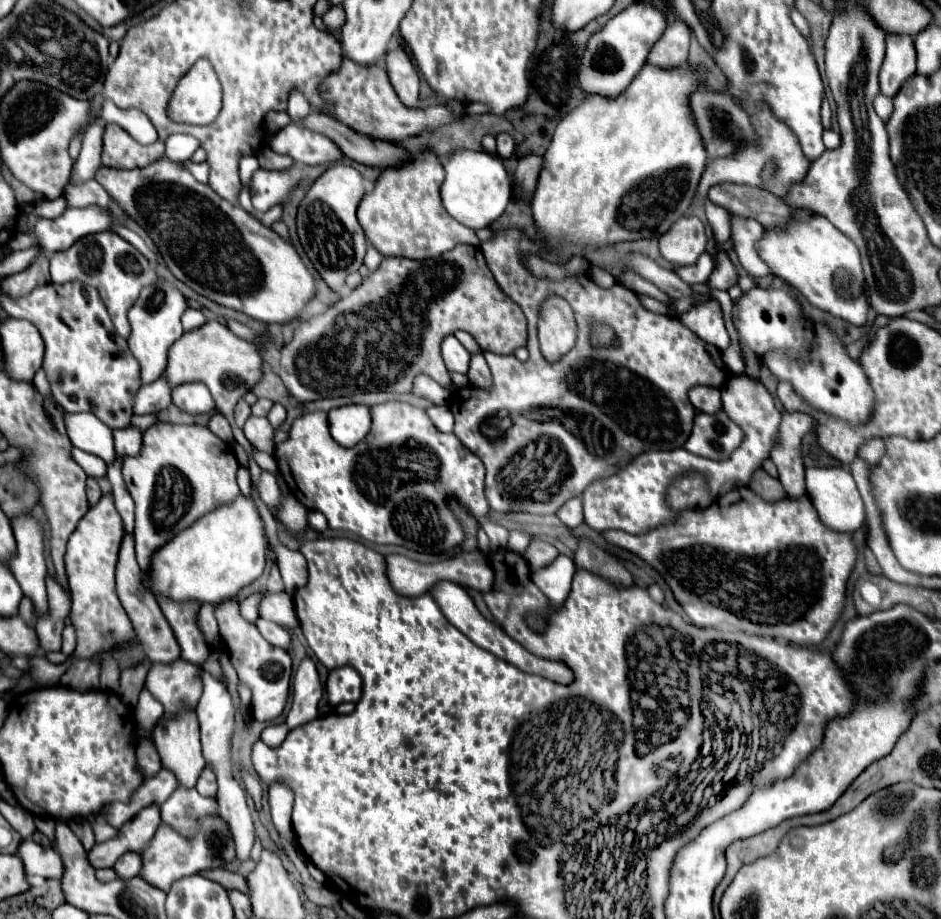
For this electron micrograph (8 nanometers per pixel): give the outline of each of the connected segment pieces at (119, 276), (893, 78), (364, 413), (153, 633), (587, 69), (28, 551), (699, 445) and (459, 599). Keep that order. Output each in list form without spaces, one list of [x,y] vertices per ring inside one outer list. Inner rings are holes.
[[[102,231],[96,235],[88,235],[84,239],[78,239],[68,251],[58,251],[50,257],[50,275],[52,283],[68,283],[68,281],[80,281],[86,285],[92,285],[98,289],[112,323],[116,327],[116,333],[128,339],[130,335],[130,323],[126,319],[128,309],[138,299],[142,287],[152,285],[158,281],[156,271],[150,267],[146,257],[138,253],[128,241],[118,237],[116,233]]]
[[[886,33],[886,57],[880,67],[880,91],[894,97],[900,85],[916,73],[916,49],[912,35]]]
[[[366,405],[338,407],[328,413],[328,427],[332,439],[342,447],[352,447],[360,443],[372,425],[370,409]]]
[[[130,535],[124,537],[122,547],[120,547],[120,555],[118,555],[118,565],[116,565],[116,593],[118,599],[124,607],[124,611],[128,613],[132,627],[136,631],[136,637],[146,653],[146,657],[150,659],[150,663],[172,663],[180,657],[180,647],[176,643],[176,637],[172,633],[172,629],[168,627],[168,621],[164,619],[154,595],[150,595],[150,591],[144,587],[142,583],[142,571],[136,563],[136,555],[134,555],[134,539]]]
[[[636,1],[624,11],[620,11],[596,35],[590,37],[582,55],[582,63],[578,67],[580,89],[588,95],[600,93],[606,97],[616,97],[618,93],[622,93],[646,63],[648,51],[660,39],[666,25],[668,23],[664,11],[646,1]]]
[[[30,515],[16,517],[12,521],[16,537],[16,557],[10,561],[12,575],[20,583],[24,597],[34,605],[34,615],[48,615],[48,597],[46,597],[46,557],[42,543],[42,527]]]
[[[720,409],[714,415],[700,413],[694,419],[694,429],[684,449],[712,461],[728,459],[744,441],[744,431]]]
[[[452,581],[436,583],[436,585],[432,587],[432,595],[434,595],[434,599],[438,601],[442,613],[450,619],[450,623],[456,625],[456,627],[458,627],[466,637],[470,637],[478,647],[482,647],[482,649],[494,653],[496,657],[500,657],[500,659],[504,659],[504,661],[508,661],[508,663],[512,663],[512,665],[516,665],[516,667],[522,669],[524,673],[540,675],[540,677],[552,679],[554,683],[560,683],[560,685],[570,685],[570,683],[574,681],[574,673],[572,673],[572,669],[570,669],[568,665],[564,665],[564,663],[560,663],[560,661],[546,661],[546,659],[534,657],[534,655],[528,653],[520,643],[516,643],[514,639],[510,639],[500,627],[496,627],[496,625],[490,623],[488,619],[484,619],[482,613],[480,613],[480,611],[476,609],[476,605],[472,603],[472,599],[468,597],[468,593],[466,593],[460,585],[456,585],[456,583],[452,583]]]

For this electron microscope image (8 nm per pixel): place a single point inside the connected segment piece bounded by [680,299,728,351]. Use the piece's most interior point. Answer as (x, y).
(707, 321)

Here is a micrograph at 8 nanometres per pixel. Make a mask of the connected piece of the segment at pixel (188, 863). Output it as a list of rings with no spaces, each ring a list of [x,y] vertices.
[[[204,817],[200,819],[200,833],[194,839],[186,839],[178,835],[172,827],[160,825],[154,839],[150,841],[148,849],[142,851],[142,871],[140,877],[150,883],[152,887],[160,887],[162,891],[168,891],[172,881],[196,875],[200,871],[216,869],[222,863],[228,863],[236,859],[236,845],[228,831],[228,825],[220,817]]]

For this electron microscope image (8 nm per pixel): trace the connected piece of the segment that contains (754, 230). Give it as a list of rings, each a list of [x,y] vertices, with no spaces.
[[[736,215],[730,217],[730,239],[734,241],[734,251],[740,259],[740,265],[752,277],[764,277],[770,273],[754,249],[754,243],[762,237],[762,233],[764,227],[756,223],[756,219],[740,219]]]

